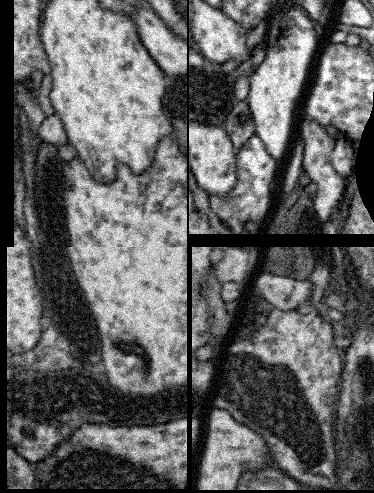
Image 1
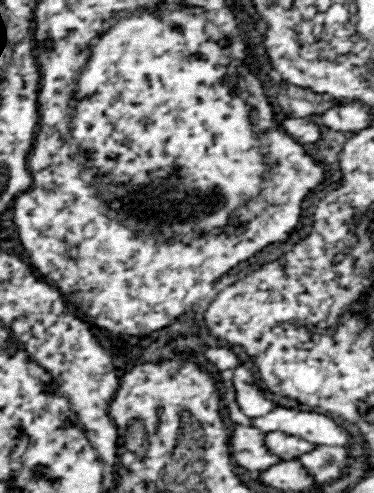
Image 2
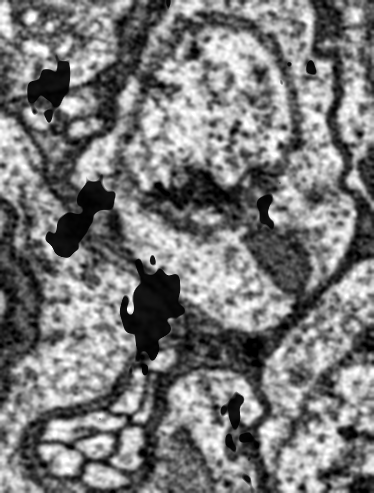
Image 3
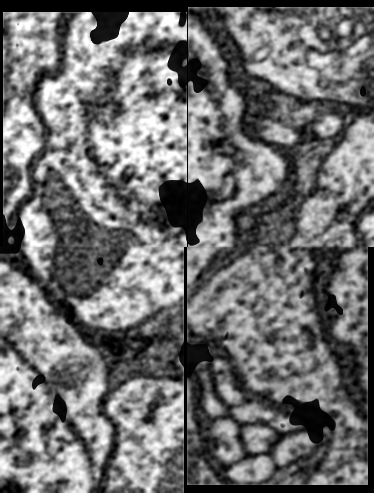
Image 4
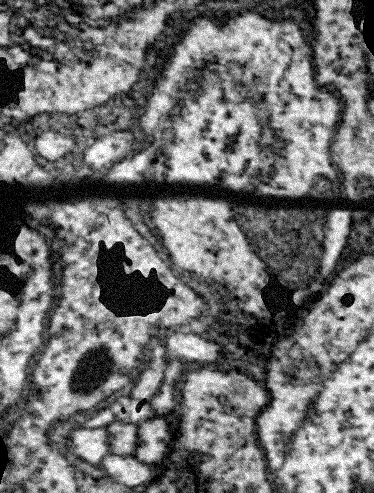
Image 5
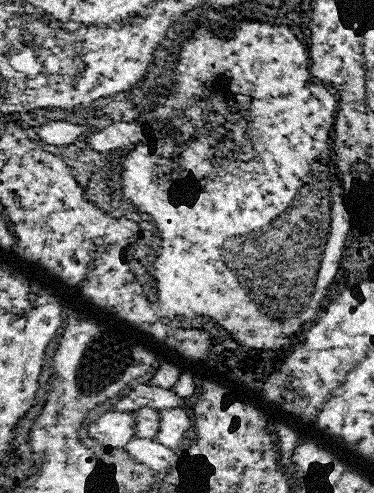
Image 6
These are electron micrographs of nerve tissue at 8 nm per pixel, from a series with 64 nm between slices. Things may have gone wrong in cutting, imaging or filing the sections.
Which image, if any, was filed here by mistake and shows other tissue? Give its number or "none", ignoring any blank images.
1

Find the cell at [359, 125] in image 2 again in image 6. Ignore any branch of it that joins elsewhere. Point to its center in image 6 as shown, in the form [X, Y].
[61, 134]

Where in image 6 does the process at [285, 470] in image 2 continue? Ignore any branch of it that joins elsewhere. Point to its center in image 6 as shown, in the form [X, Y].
[155, 456]

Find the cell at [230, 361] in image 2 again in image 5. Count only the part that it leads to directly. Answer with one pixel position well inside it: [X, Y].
[181, 347]

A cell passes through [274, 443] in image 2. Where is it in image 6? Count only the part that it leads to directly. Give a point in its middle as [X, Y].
[147, 422]

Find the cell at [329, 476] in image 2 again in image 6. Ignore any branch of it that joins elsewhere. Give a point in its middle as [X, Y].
[112, 430]

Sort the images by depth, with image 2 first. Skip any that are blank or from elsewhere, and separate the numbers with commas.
2, 3, 4, 5, 6

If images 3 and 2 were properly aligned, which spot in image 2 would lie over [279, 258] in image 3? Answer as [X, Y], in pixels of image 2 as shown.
[94, 258]

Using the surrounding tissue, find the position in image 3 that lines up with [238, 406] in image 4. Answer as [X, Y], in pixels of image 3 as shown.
[128, 414]

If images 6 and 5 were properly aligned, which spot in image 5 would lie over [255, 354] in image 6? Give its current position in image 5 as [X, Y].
[267, 322]

